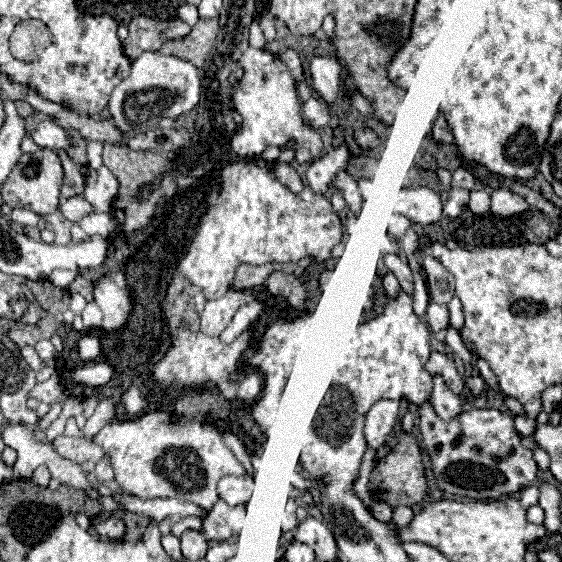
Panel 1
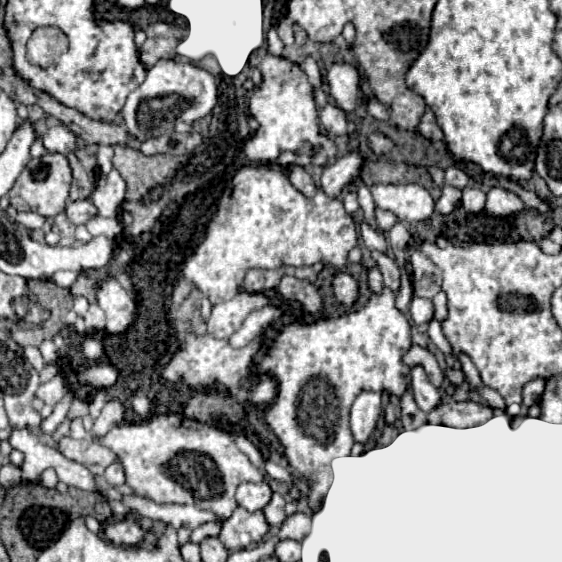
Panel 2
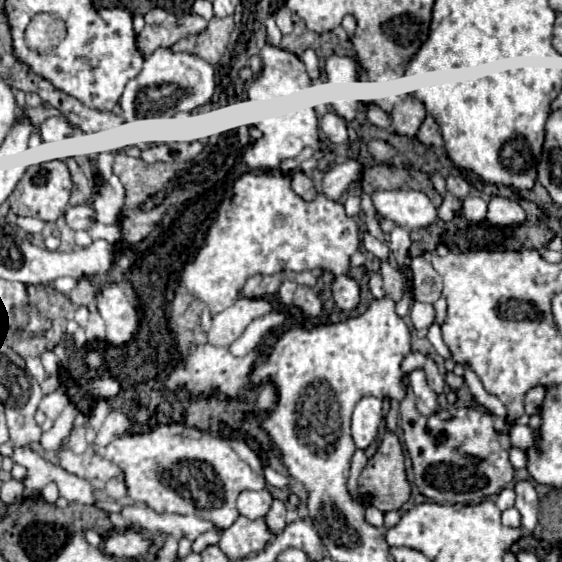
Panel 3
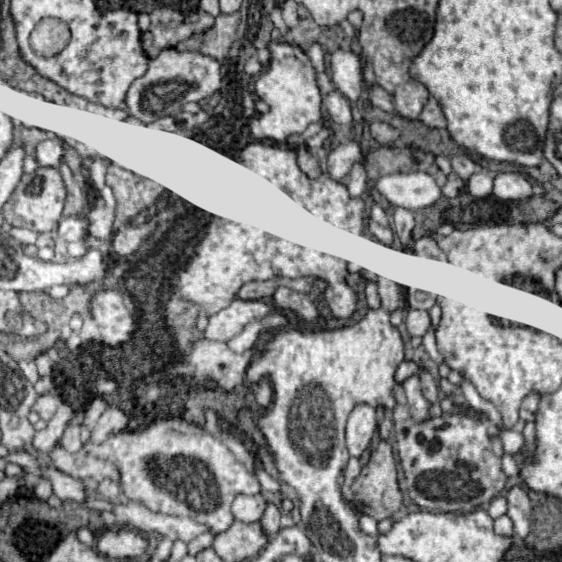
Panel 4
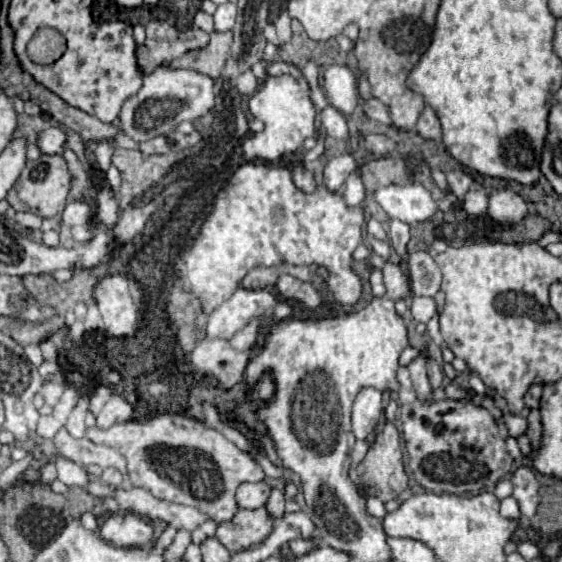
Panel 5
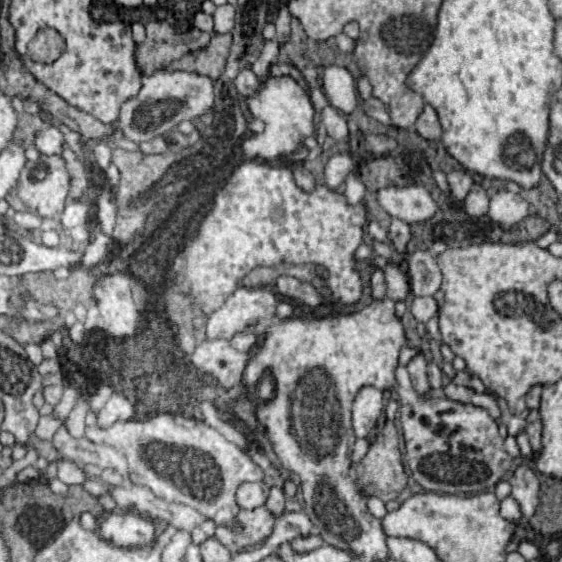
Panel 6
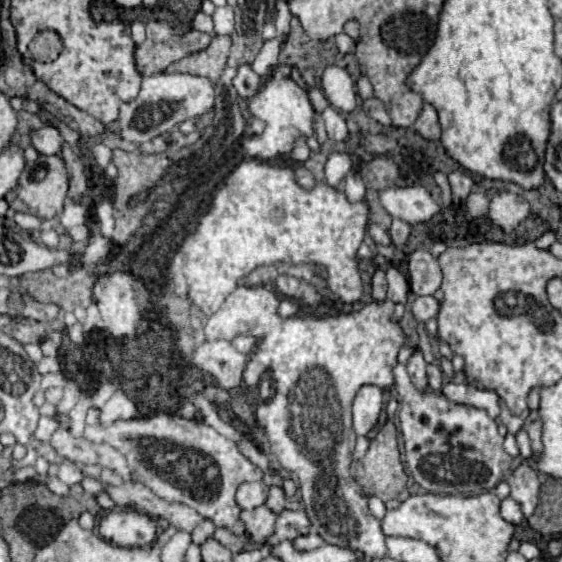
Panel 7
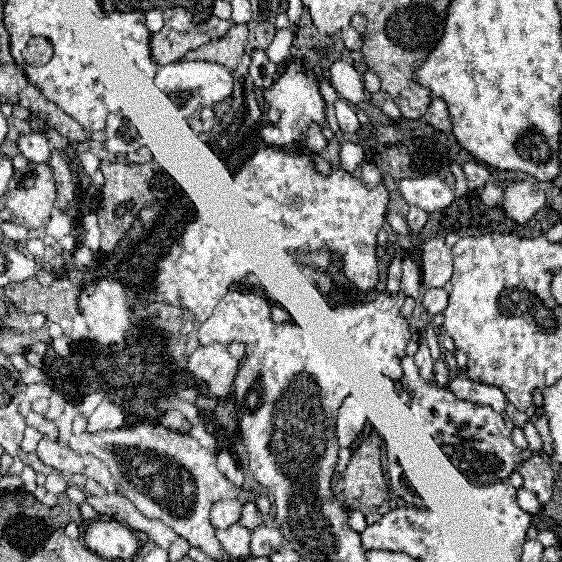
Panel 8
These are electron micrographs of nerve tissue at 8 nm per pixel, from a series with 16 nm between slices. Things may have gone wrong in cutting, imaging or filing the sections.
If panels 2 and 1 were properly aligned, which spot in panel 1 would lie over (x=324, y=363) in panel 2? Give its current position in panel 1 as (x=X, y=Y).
(x=343, y=370)

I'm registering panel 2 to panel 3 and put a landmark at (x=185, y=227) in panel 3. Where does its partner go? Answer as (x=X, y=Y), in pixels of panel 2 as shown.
(x=184, y=220)

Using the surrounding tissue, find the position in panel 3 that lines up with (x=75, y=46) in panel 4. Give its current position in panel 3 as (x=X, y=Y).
(x=71, y=43)

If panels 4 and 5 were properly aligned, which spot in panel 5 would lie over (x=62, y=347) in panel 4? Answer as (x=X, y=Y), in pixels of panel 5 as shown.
(x=67, y=333)

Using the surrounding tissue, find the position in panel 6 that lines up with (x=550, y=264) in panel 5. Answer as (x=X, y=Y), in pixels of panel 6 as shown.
(x=550, y=264)

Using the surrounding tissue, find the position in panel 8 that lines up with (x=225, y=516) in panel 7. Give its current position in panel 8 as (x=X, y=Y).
(x=200, y=535)

